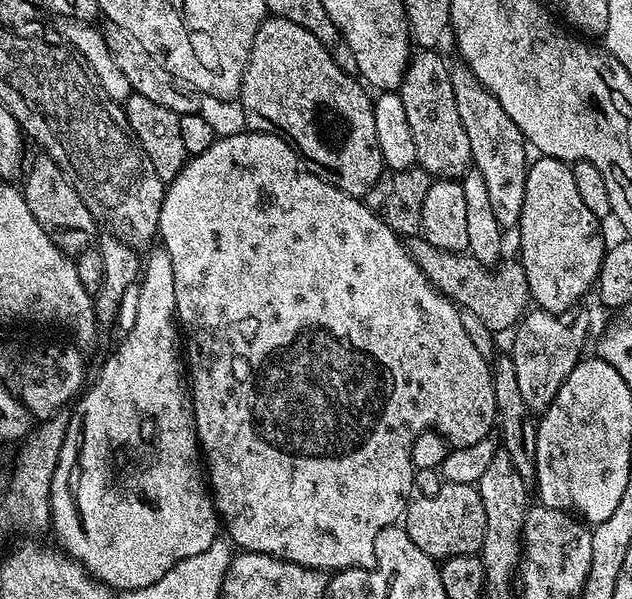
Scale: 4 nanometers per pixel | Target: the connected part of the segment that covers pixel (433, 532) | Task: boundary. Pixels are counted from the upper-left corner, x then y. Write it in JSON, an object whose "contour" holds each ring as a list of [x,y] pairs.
{"contour":[[[440,483],[431,496],[415,495],[406,505],[404,527],[408,538],[436,562],[456,558],[456,554],[479,555],[484,546],[484,502],[472,484]]]}

